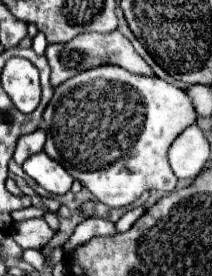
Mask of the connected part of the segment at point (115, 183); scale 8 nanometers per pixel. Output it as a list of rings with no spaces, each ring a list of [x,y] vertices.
[[[108,64],[80,72],[54,90],[54,96],[42,116],[42,126],[48,136],[44,152],[64,164],[64,168],[76,180],[80,180],[96,196],[96,200],[104,202],[110,208],[120,208],[140,198],[144,190],[174,190],[176,176],[168,164],[168,148],[194,118],[194,106],[182,88],[160,78],[136,76],[120,66]]]

